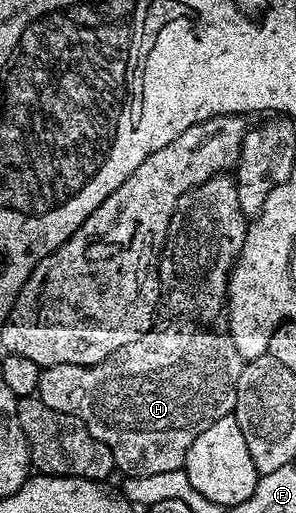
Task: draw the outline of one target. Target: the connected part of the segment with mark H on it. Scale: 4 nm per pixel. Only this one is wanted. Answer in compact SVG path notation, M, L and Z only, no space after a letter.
M218 172L212 178L208 178L203 184L188 190L177 202L177 207L173 213L173 219L169 221L167 236L161 246L161 252L157 259L157 279L161 282L161 297L157 308L157 317L153 319L153 327L139 340L131 344L123 344L119 352L111 352L99 364L84 366L83 364L55 364L46 366L39 376L39 388L35 397L39 399L47 408L55 408L55 412L67 412L79 420L95 436L95 440L103 440L107 448L111 448L114 467L118 471L122 470L122 475L134 478L135 476L159 476L159 472L175 472L182 469L187 456L187 448L199 436L199 432L204 432L215 424L215 420L223 420L223 416L232 414L235 404L237 403L237 385L241 375L243 360L235 348L233 337L229 335L229 316L227 313L227 295L229 292L229 274L233 270L233 264L237 253L243 246L245 231L247 229L247 216L239 208L239 192L237 183L228 173Z

